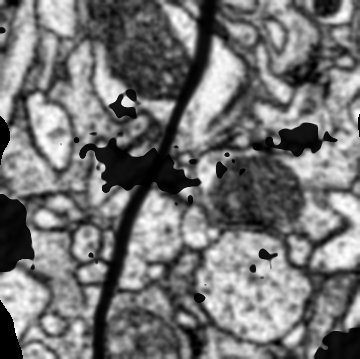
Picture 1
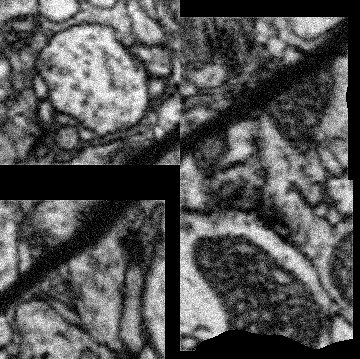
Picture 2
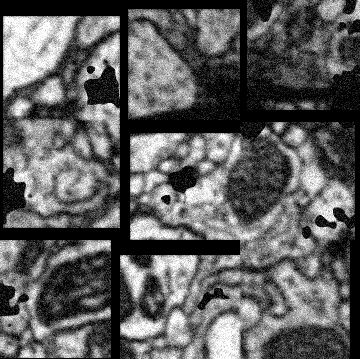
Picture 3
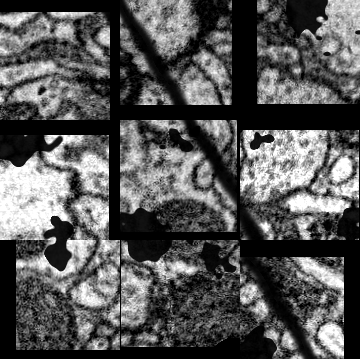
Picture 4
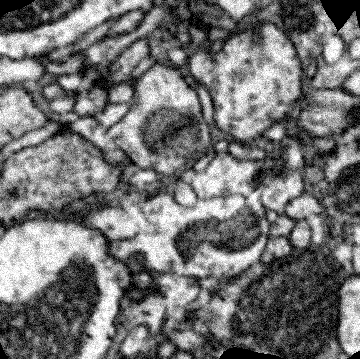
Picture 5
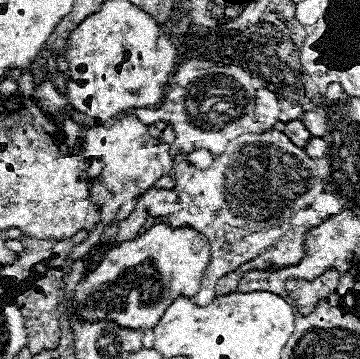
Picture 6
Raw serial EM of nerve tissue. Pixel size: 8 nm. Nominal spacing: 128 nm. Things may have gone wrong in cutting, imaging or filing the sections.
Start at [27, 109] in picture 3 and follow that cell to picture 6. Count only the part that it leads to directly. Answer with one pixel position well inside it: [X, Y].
[8, 87]

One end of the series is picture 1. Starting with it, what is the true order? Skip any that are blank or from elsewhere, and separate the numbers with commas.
1, 2, 5, 4, 6, 3

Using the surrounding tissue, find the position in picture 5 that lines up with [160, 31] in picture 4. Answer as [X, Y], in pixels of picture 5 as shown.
[102, 58]

